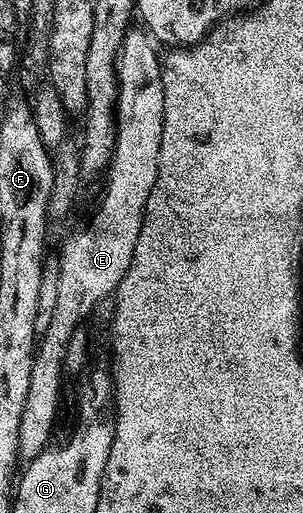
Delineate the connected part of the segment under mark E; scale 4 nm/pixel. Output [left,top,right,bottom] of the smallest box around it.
[16,28,164,462]

